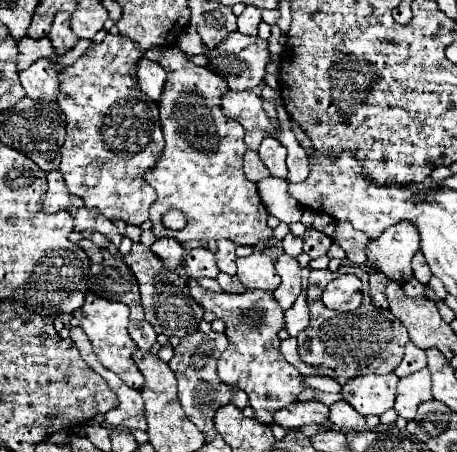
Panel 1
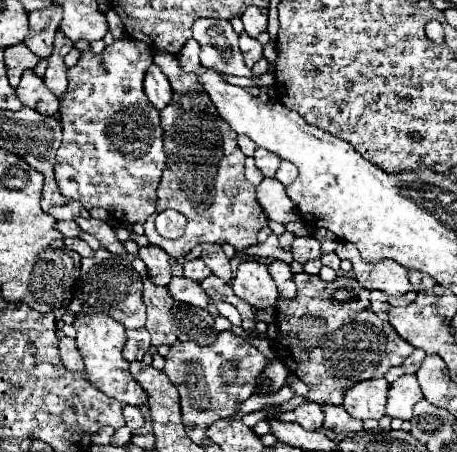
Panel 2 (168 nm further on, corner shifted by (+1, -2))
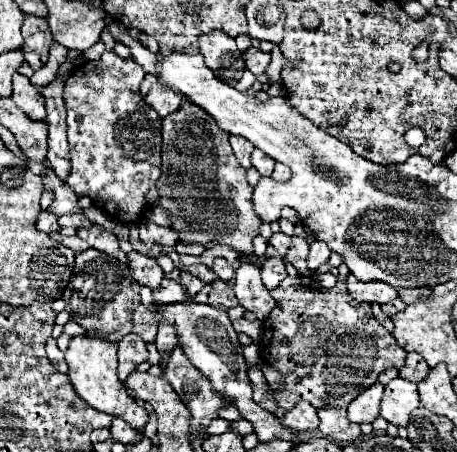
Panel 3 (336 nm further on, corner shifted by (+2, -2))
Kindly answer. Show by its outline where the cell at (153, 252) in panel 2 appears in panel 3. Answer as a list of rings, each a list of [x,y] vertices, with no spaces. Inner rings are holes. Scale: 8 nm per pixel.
[[[131,251],[127,255],[129,259],[129,269],[131,269],[131,277],[135,279],[135,283],[139,285],[145,285],[149,289],[155,289],[159,287],[161,279],[165,277],[161,267],[157,265],[157,261],[153,257],[145,257],[145,255],[139,255],[135,251]]]

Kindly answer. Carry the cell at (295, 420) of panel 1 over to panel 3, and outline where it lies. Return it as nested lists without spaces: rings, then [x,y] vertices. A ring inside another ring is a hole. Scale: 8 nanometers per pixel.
[[[303,401],[285,413],[281,423],[283,427],[289,427],[293,431],[313,431],[319,427],[319,417],[317,411],[307,401]]]

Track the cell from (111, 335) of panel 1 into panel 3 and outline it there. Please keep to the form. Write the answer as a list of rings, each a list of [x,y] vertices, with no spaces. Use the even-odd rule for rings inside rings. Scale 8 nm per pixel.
[[[73,337],[69,349],[65,351],[65,361],[69,365],[69,379],[75,393],[93,409],[121,417],[133,429],[141,431],[147,423],[147,411],[135,403],[127,387],[117,379],[117,345],[107,343],[97,337]]]

